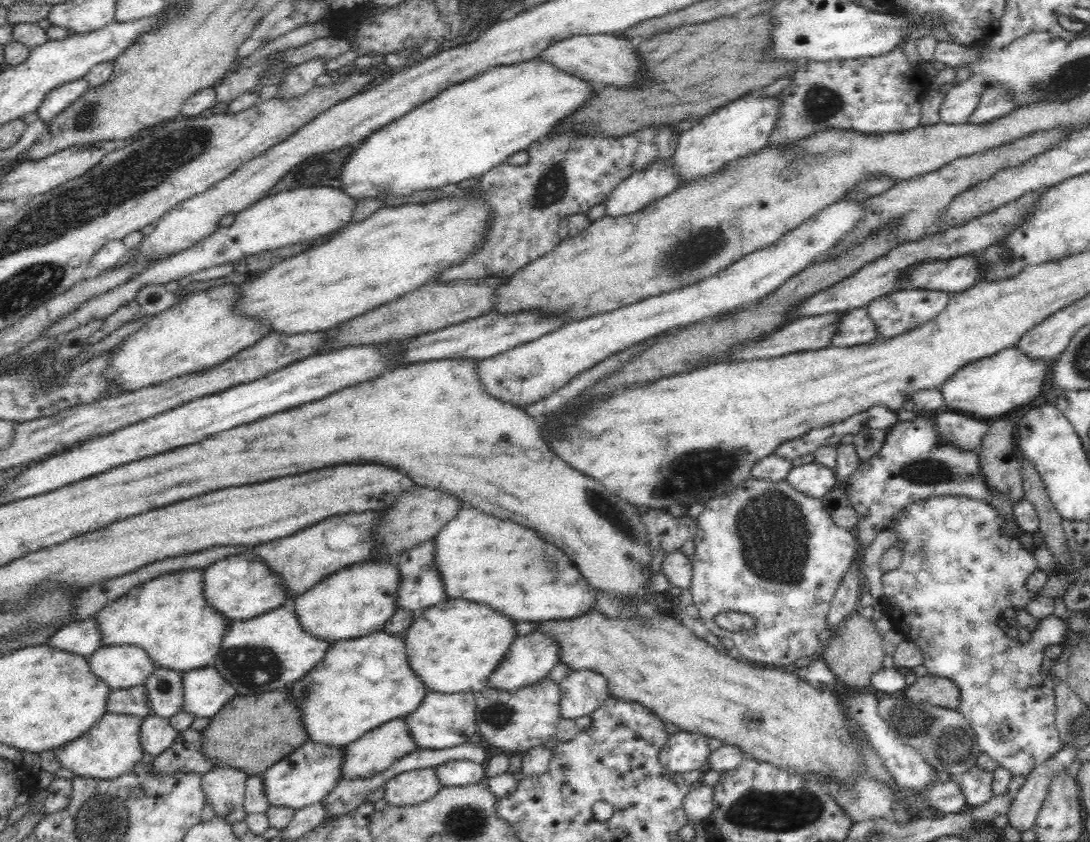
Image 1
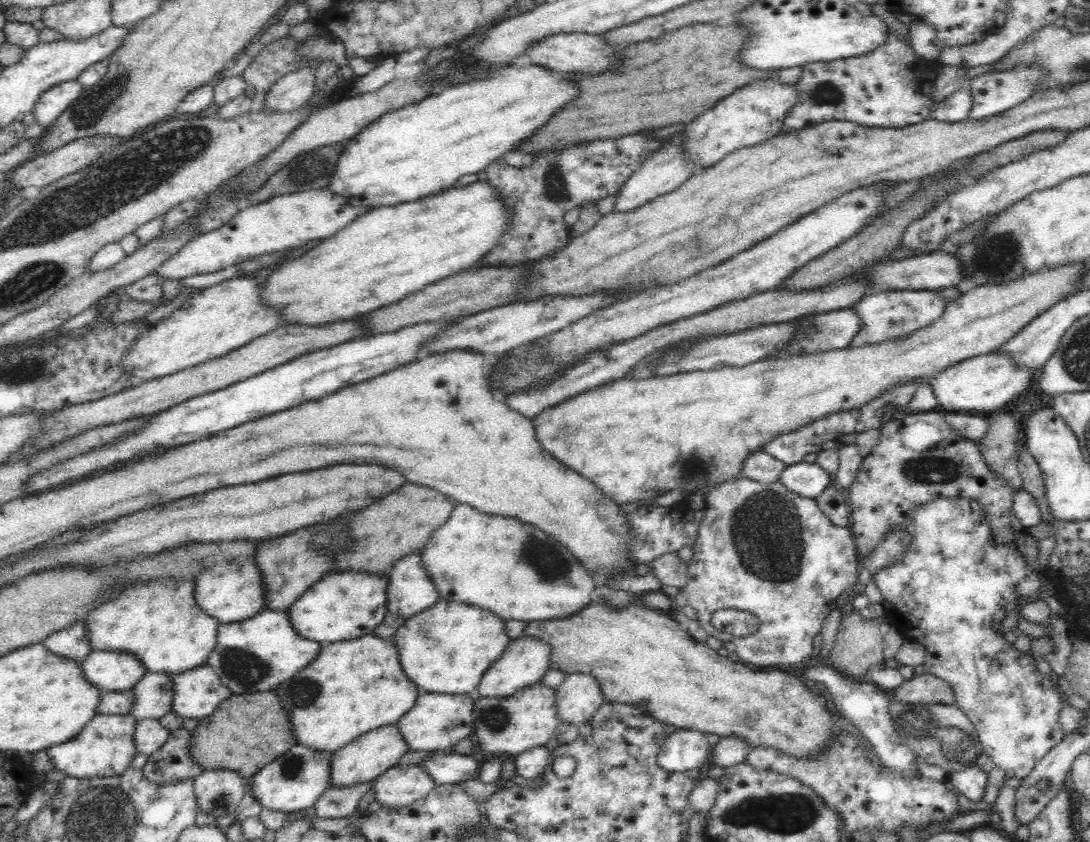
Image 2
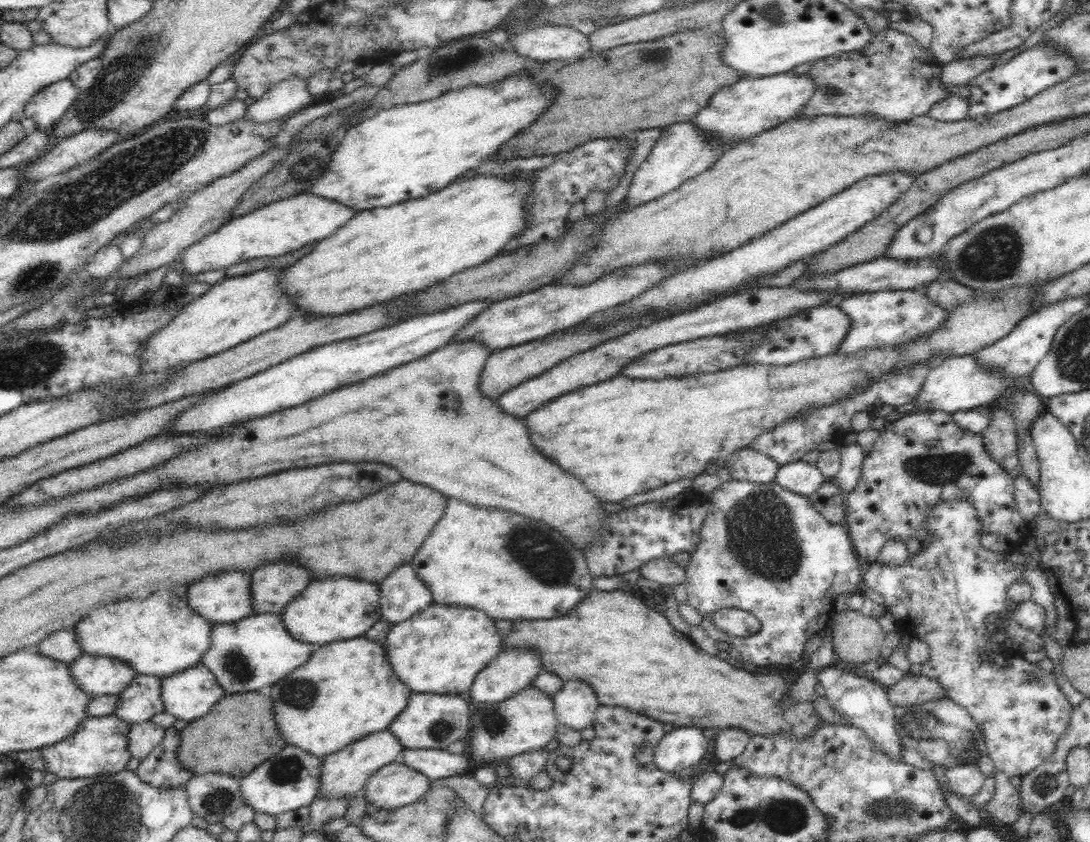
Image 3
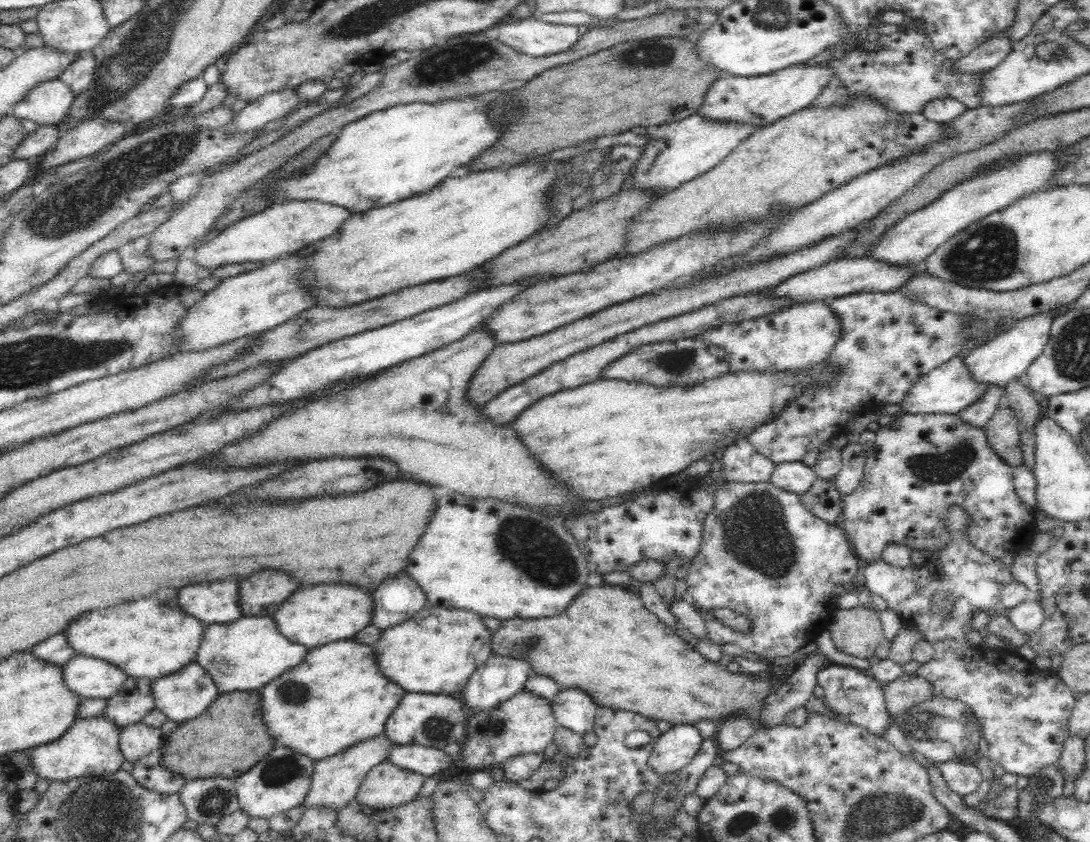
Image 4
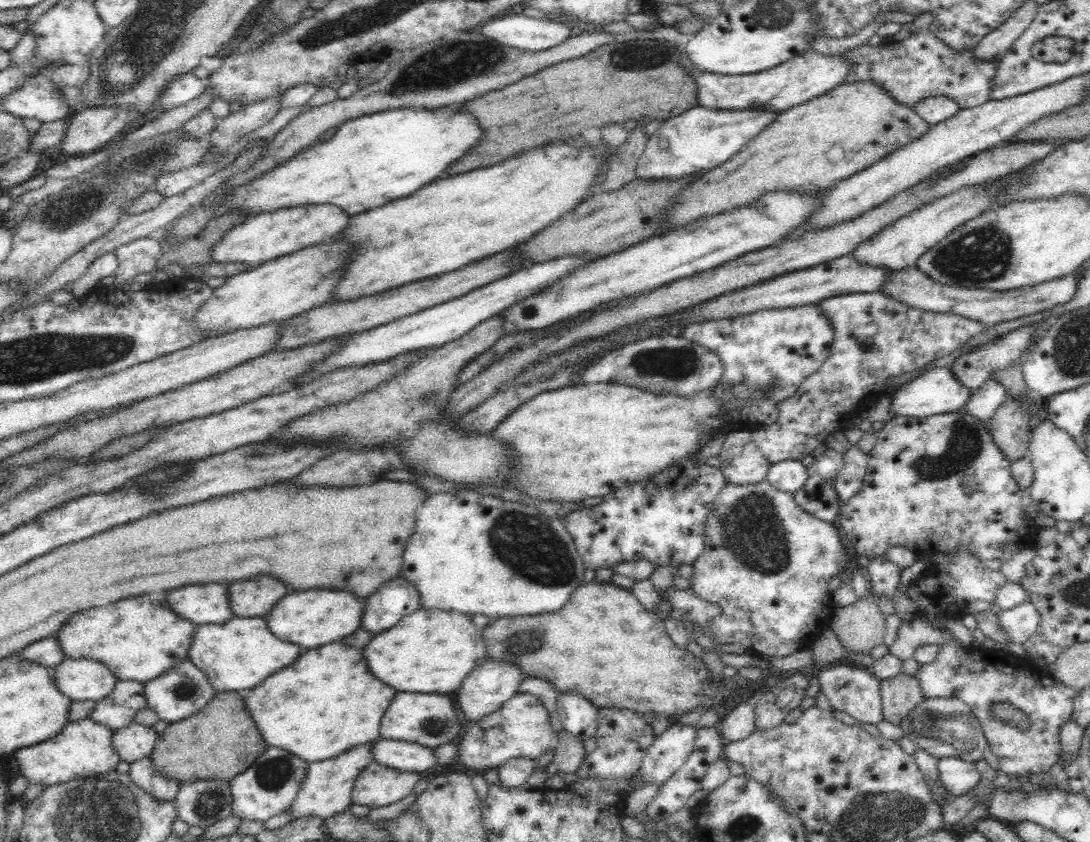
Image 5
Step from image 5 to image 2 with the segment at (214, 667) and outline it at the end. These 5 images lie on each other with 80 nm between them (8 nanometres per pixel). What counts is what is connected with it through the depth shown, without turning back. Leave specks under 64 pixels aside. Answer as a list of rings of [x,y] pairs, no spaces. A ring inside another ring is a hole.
[[[264,609],[240,622],[221,623],[216,630],[215,648],[205,664],[214,669],[220,681],[234,694],[272,691],[280,682],[308,666],[318,656],[321,645],[298,635],[286,611]]]

